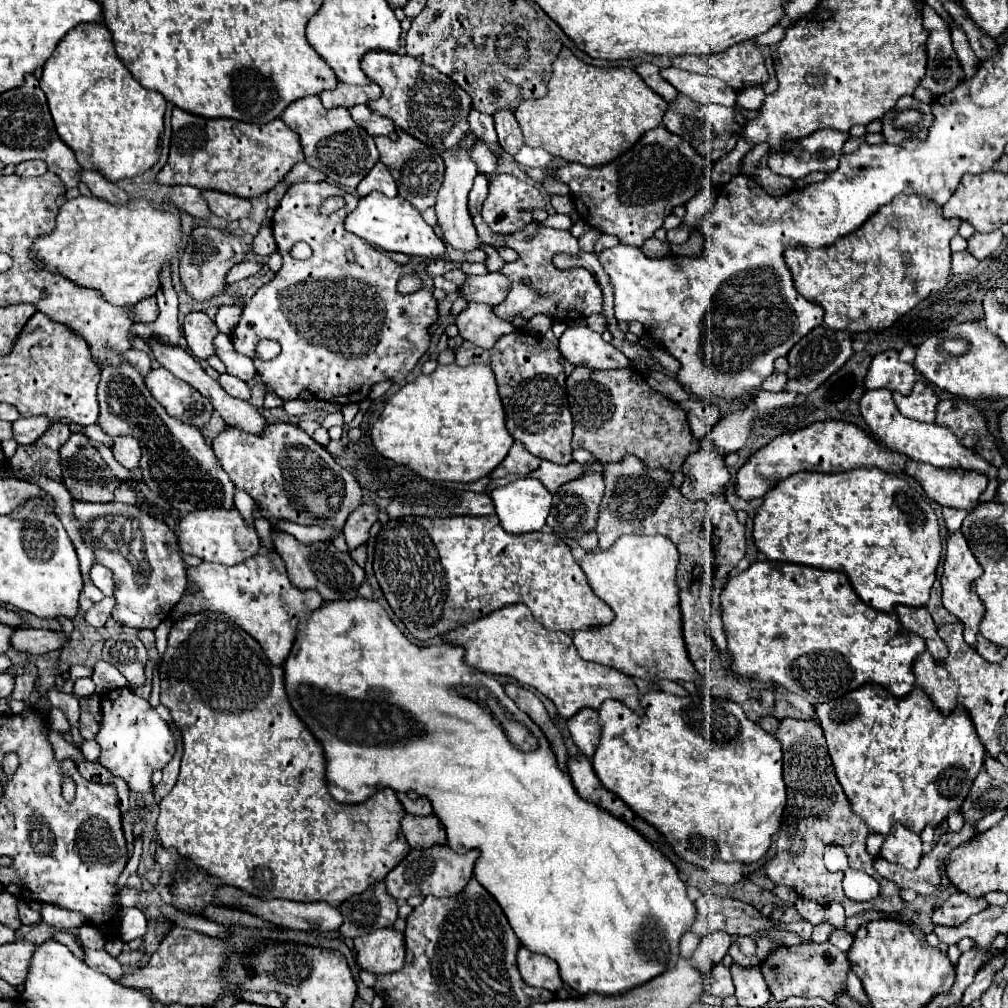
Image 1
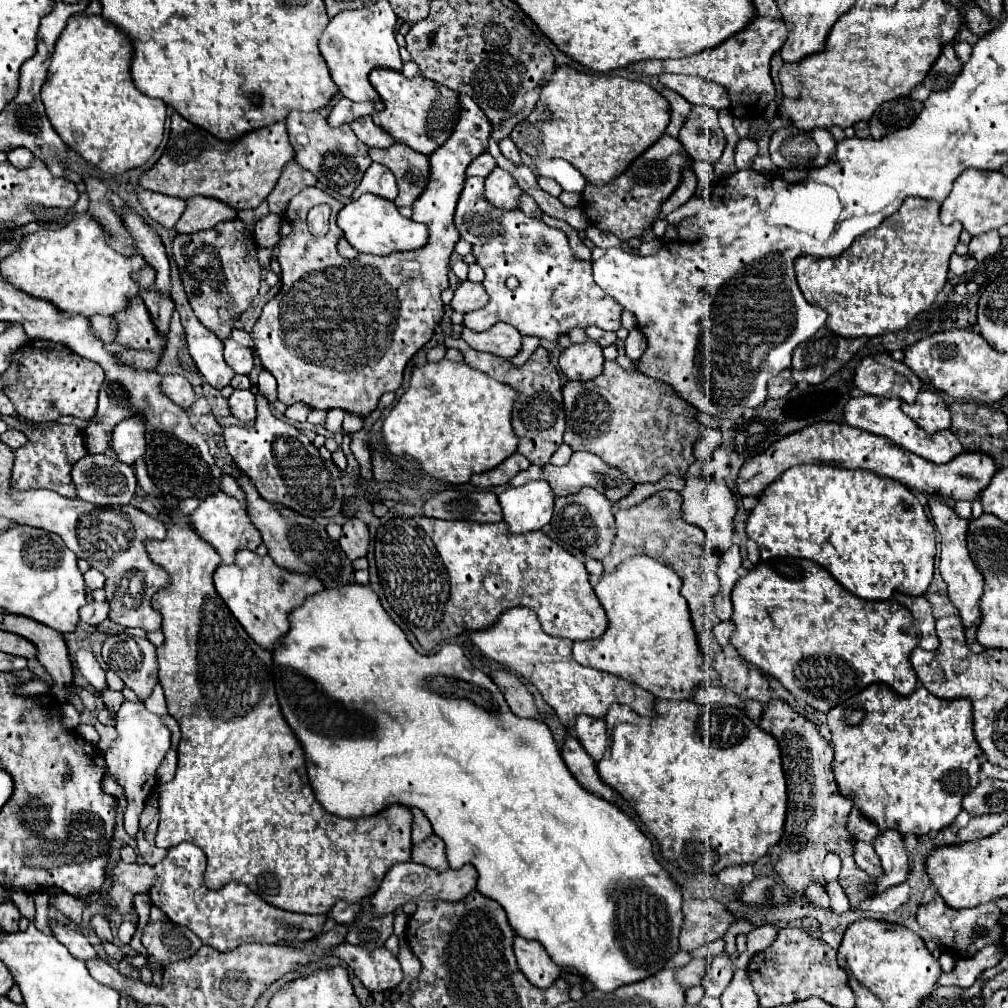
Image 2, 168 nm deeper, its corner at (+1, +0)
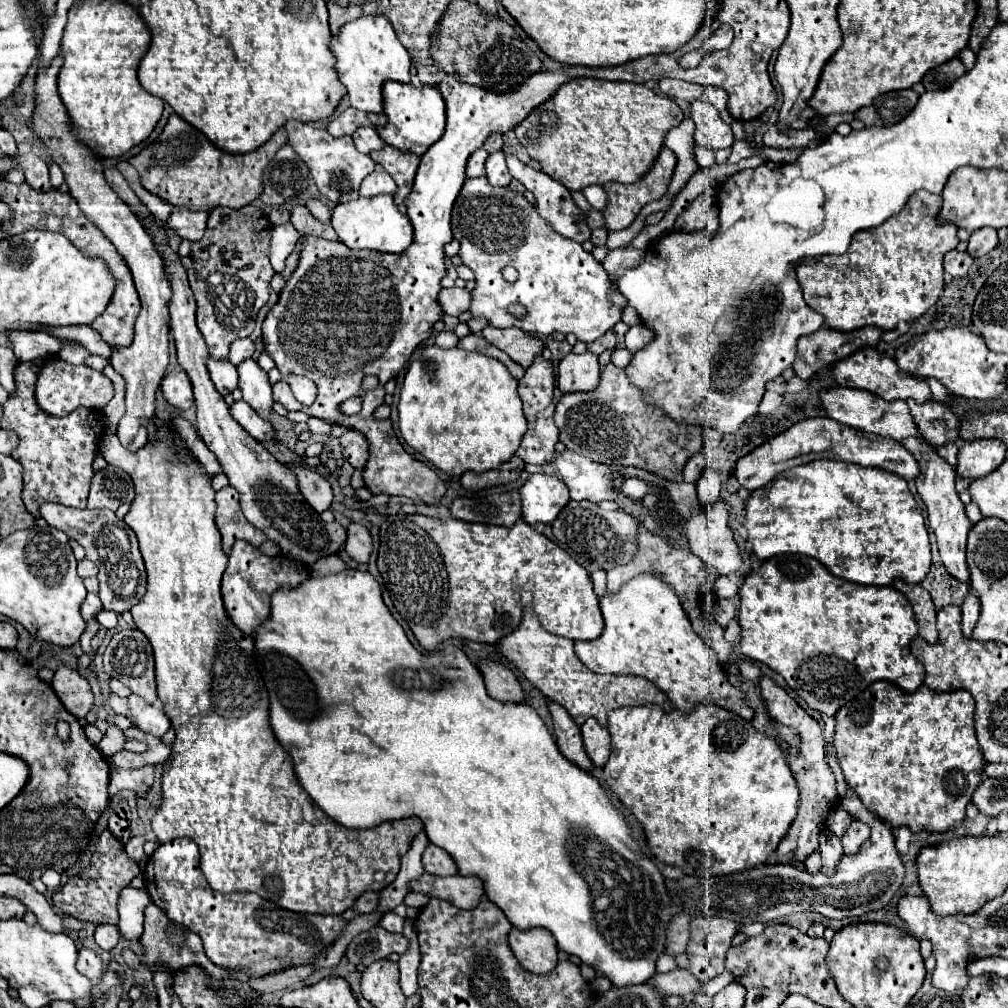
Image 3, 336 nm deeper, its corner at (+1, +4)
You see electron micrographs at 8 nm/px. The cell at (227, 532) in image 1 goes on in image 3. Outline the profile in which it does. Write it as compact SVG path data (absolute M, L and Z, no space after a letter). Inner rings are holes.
M231 486L221 488L217 492L215 502L217 502L215 522L217 522L219 532L223 536L223 552L225 554L231 552L231 546L237 538L247 540L253 546L261 546L267 540L267 536L261 530L257 530L255 526L251 526L245 520L245 516L241 514L241 508L239 508L237 492Z

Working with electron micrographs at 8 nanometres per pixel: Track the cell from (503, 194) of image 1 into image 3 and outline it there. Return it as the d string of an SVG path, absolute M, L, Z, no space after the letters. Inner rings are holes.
M501 150L489 154L487 162L485 162L485 168L487 168L487 180L493 184L493 186L509 186L511 182L511 174L507 170L507 164L505 164L505 154Z

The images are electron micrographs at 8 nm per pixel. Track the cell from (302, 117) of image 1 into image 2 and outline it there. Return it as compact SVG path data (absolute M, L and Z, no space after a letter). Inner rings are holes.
M293 110L285 118L285 124L291 146L295 148L295 162L301 164L305 170L313 172L329 192L351 196L353 190L359 186L365 170L373 164L373 160L369 156L369 148L353 134L349 124L333 128L327 124L325 116L319 110L317 112Z

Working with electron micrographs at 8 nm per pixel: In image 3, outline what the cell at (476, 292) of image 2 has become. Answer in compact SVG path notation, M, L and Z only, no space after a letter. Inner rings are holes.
M457 286L441 288L441 292L437 296L437 302L447 316L459 316L465 310L469 310L471 294L465 288L457 288Z

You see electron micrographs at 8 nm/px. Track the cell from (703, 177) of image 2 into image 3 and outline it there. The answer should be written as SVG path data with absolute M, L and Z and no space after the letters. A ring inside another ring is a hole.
M695 144L693 148L693 156L695 156L695 162L701 166L701 168L709 168L715 164L715 154L713 150L701 146L701 144Z

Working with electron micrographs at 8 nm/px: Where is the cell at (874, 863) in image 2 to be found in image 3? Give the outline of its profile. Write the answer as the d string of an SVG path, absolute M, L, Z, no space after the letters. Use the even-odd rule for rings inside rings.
M853 820L841 838L843 852L857 852L857 848L861 848L861 844L869 838L869 832L871 832L871 828L867 824Z

